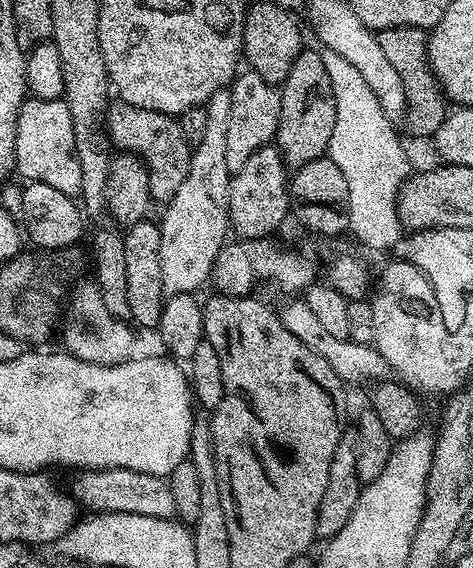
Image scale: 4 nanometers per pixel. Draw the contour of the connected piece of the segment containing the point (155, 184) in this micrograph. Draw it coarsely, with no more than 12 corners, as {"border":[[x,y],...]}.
{"border":[[114,102],[104,132],[146,164],[165,206],[188,178],[192,145],[174,116]]}

